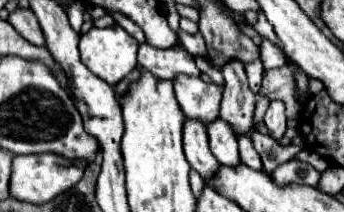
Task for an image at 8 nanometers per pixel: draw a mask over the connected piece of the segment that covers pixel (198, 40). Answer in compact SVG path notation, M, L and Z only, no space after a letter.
M179 32L179 38L181 38L183 46L187 48L187 52L189 52L191 56L195 56L195 58L201 56L201 58L205 58L205 62L207 62L209 66L213 66L211 60L207 60L207 48L205 48L205 42L203 42L203 36L201 36L201 34L191 36L191 34L187 34L187 32Z

